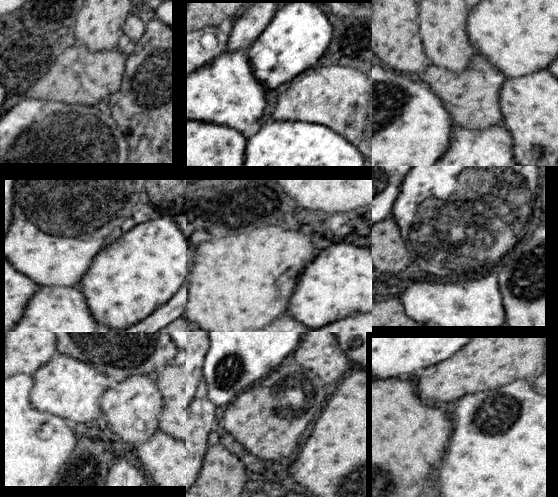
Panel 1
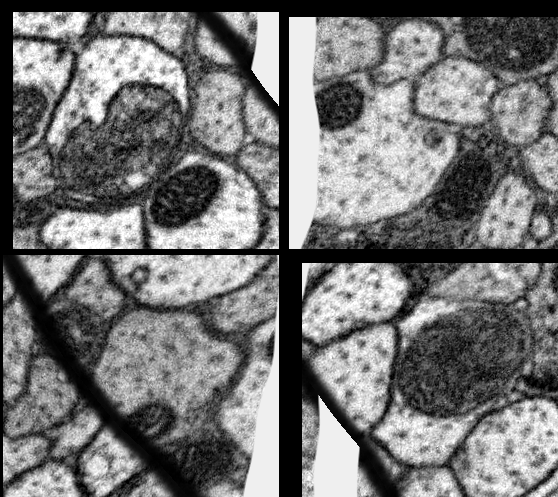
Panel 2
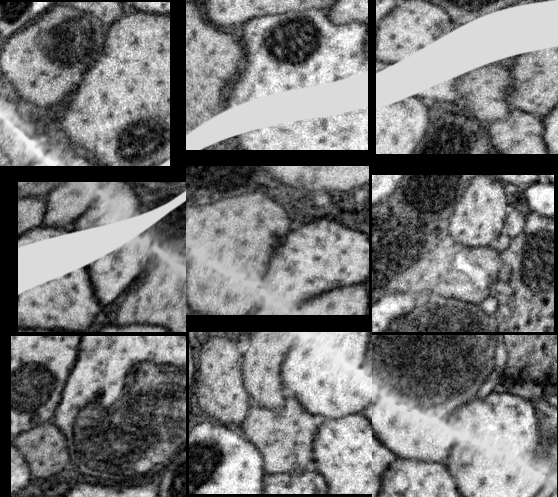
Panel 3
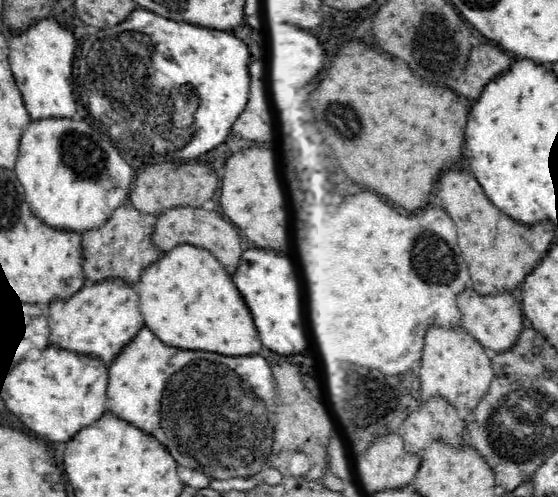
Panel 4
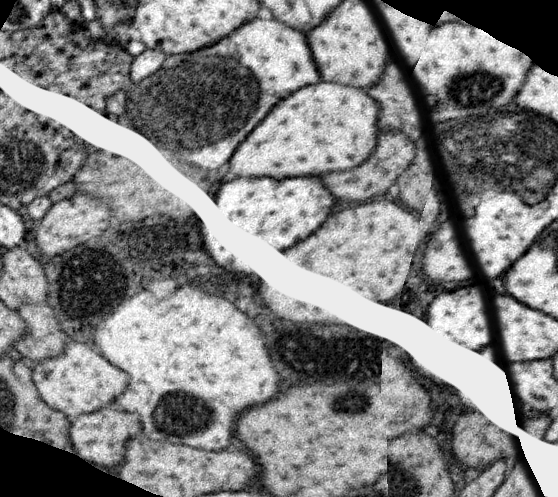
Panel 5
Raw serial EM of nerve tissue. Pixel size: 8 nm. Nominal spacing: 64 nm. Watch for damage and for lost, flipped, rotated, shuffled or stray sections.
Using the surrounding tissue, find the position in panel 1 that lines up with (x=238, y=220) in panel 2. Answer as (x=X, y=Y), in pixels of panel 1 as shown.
(x=414, y=139)

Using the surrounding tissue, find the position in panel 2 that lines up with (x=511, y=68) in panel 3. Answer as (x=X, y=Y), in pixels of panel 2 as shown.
(x=537, y=88)

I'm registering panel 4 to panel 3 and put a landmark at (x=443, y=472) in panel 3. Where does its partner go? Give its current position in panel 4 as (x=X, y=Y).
(x=99, y=421)

